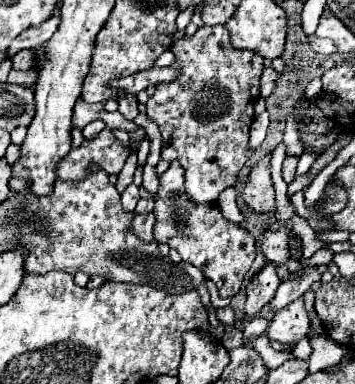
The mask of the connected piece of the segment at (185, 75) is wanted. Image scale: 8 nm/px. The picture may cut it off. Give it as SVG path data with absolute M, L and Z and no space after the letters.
M202 26L194 36L184 36L170 46L176 60L172 68L180 68L178 76L168 84L158 84L156 92L146 102L146 114L162 132L162 160L178 160L186 176L186 192L196 204L216 202L220 192L238 182L238 174L248 156L248 132L254 120L254 100L260 98L260 76L264 58L246 50L236 50L230 44L230 34L224 26Z

